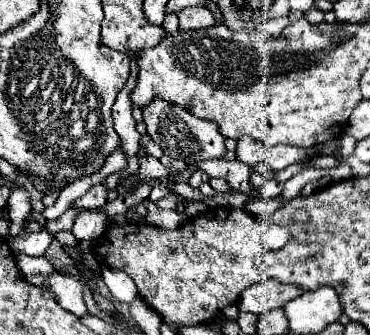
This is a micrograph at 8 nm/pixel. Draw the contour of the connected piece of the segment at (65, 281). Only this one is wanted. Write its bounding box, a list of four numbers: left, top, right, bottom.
[25,272,89,318]

